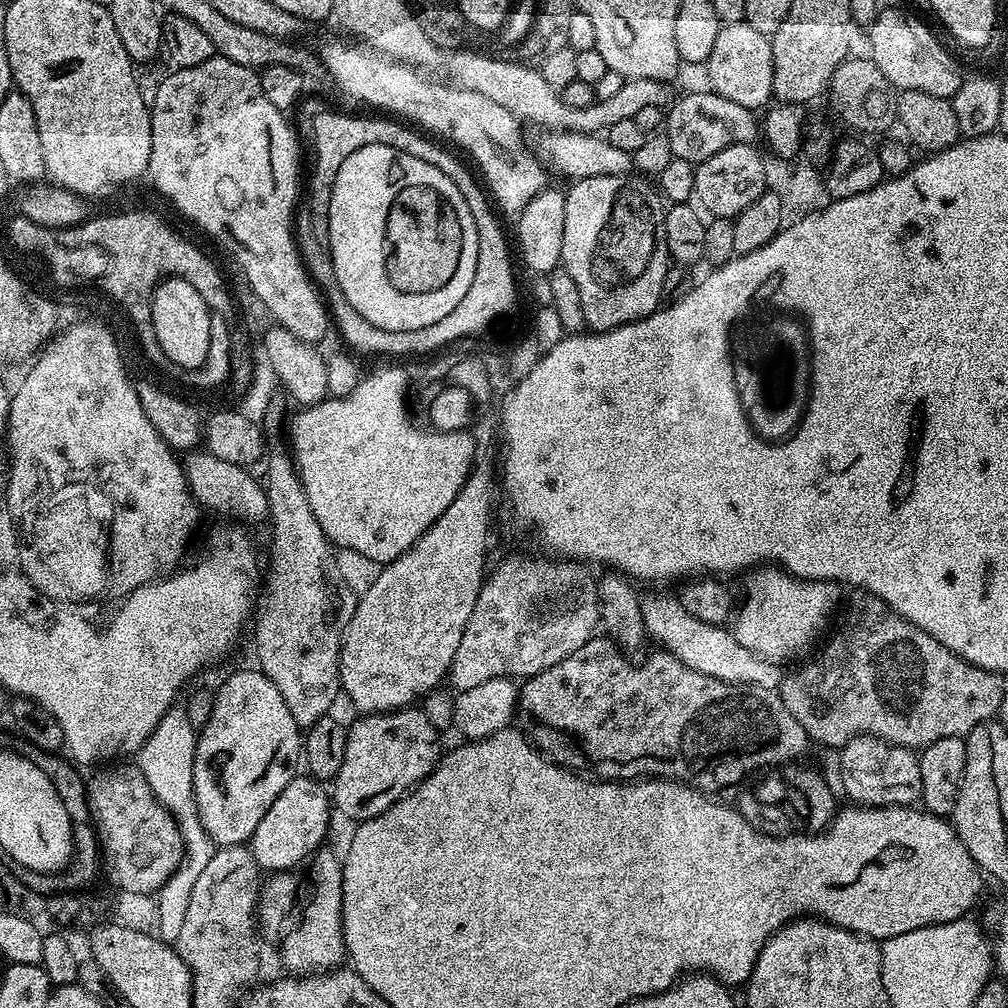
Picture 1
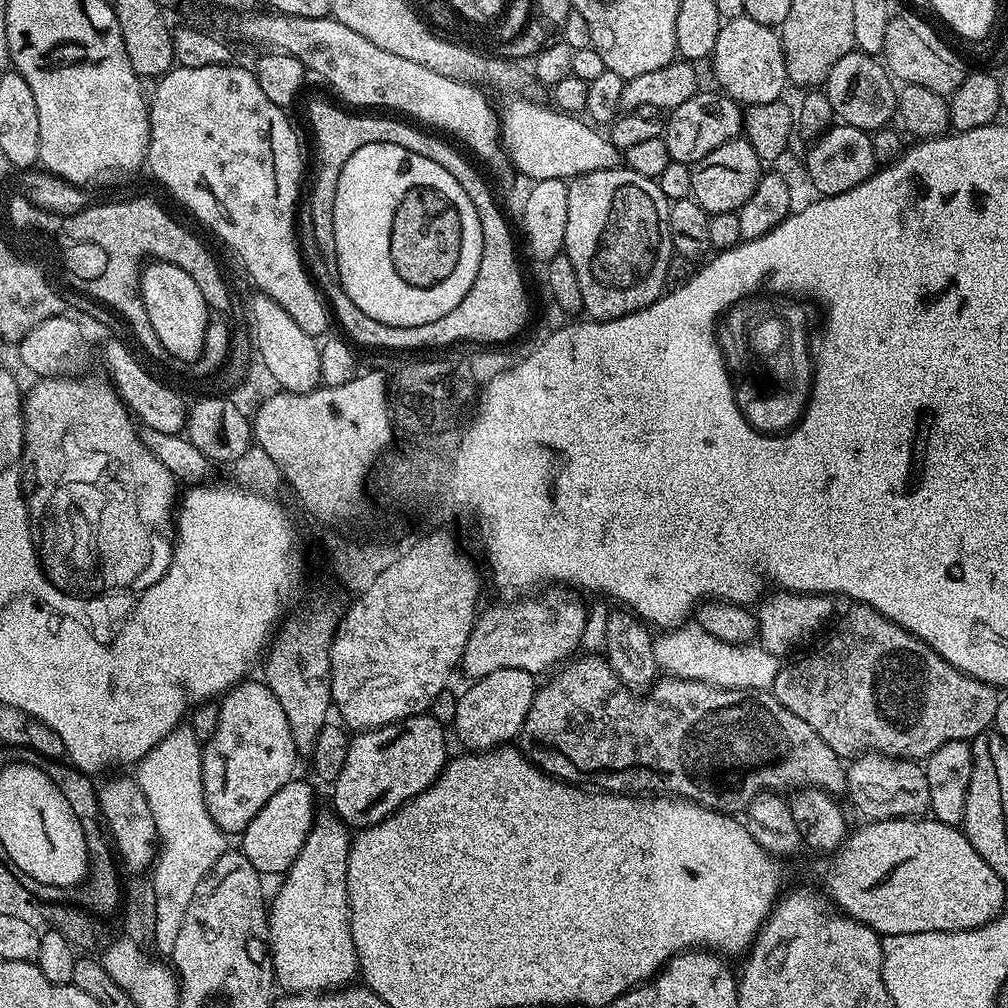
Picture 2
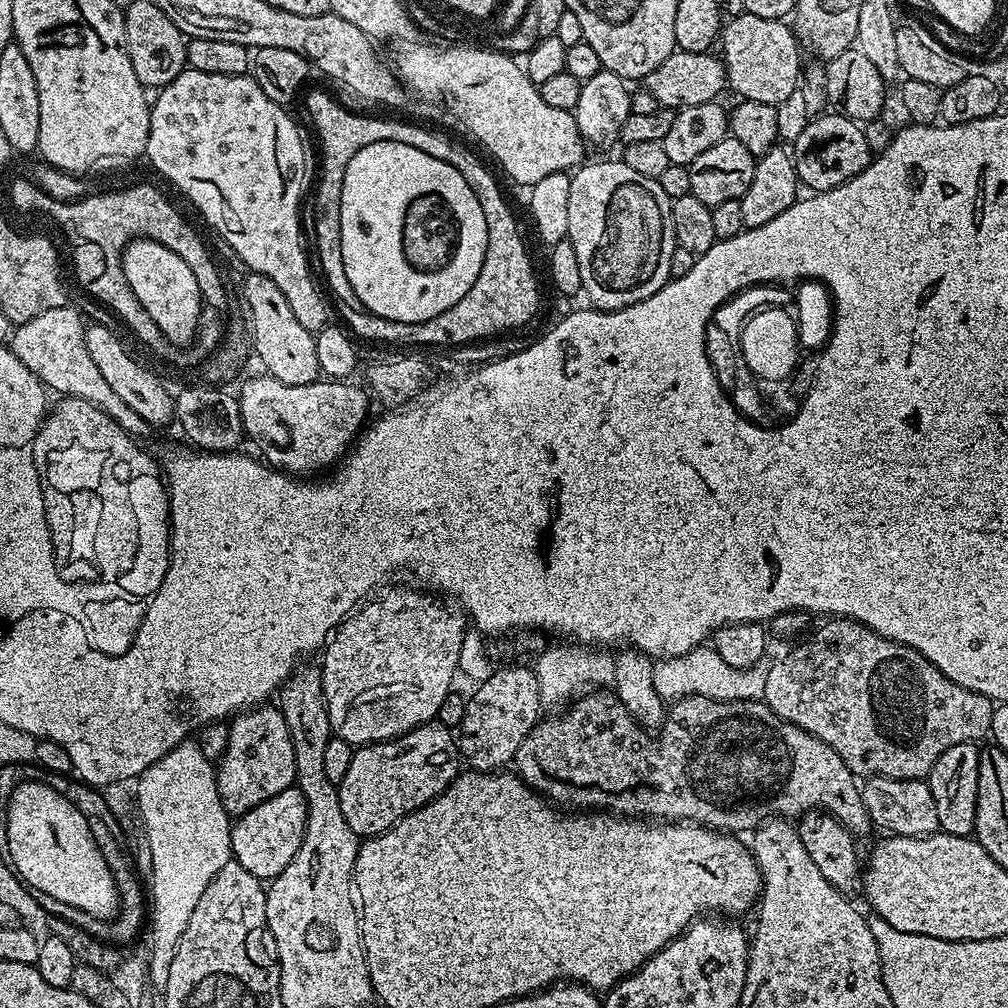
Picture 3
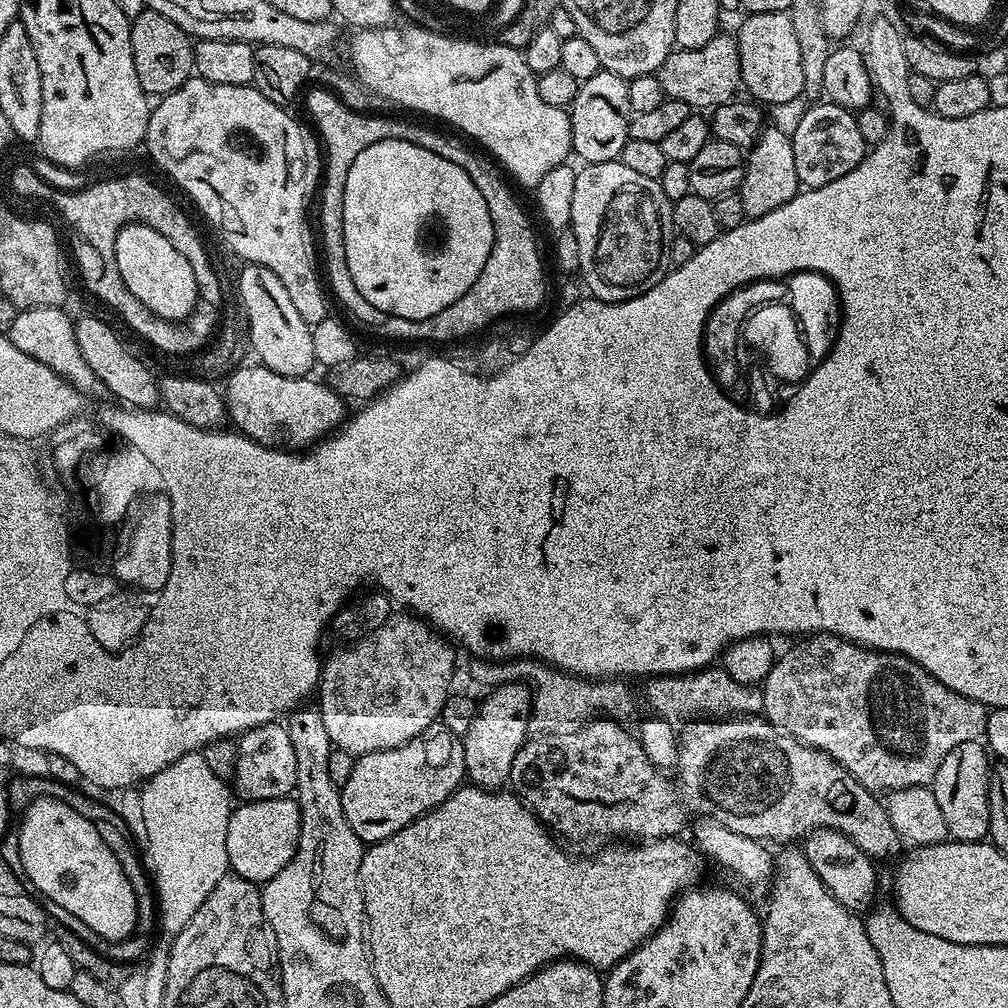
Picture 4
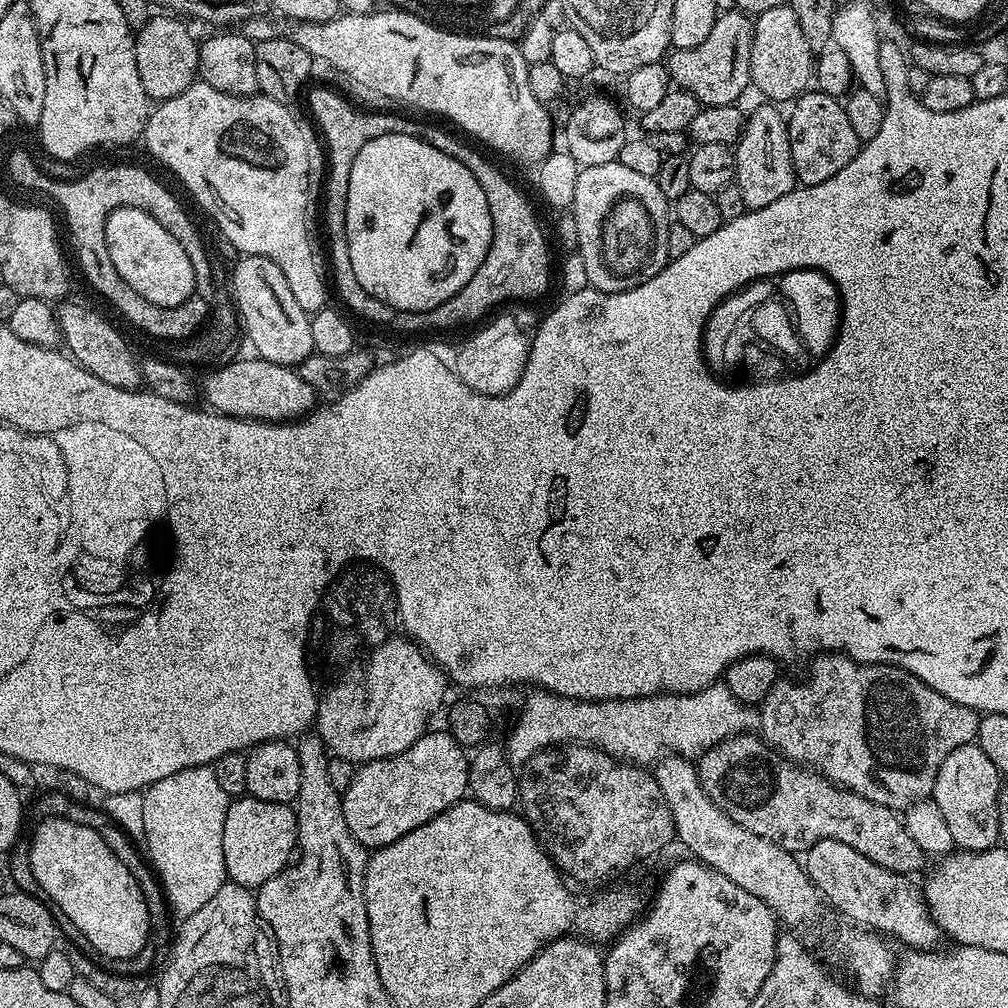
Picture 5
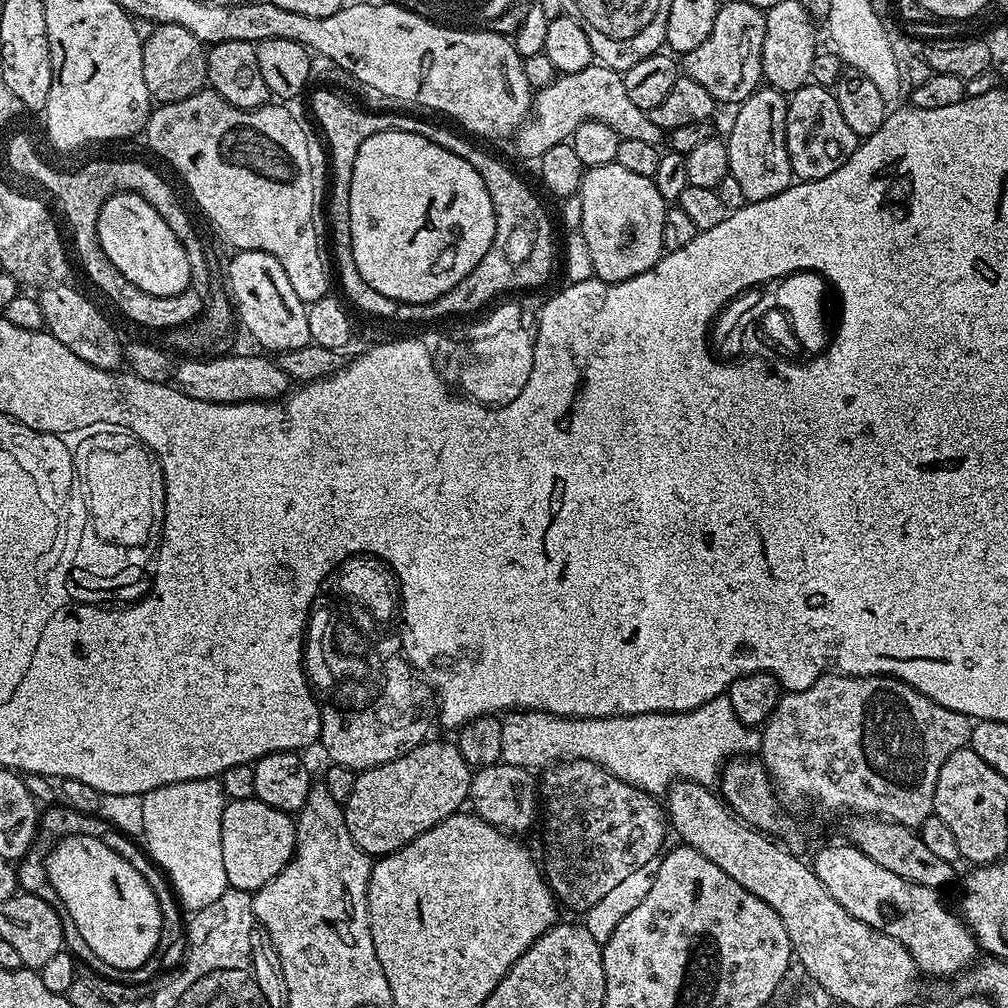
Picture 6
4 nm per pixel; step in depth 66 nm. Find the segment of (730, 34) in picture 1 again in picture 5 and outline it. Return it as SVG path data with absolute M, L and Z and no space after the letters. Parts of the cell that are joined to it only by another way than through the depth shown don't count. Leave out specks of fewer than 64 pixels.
M791 3L774 6L774 10L766 10L755 17L750 74L754 88L772 102L792 102L809 91L814 80L814 53L802 35L802 26L798 26L798 14L794 14Z

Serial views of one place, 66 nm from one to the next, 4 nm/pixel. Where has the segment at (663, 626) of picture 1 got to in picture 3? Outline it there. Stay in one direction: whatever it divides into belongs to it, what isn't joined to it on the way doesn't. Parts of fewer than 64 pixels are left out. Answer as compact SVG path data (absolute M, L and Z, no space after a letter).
M701 646L681 656L665 656L653 666L654 690L664 702L683 700L686 696L701 696L715 700L758 700L766 690L767 667L735 668L730 666L710 646Z

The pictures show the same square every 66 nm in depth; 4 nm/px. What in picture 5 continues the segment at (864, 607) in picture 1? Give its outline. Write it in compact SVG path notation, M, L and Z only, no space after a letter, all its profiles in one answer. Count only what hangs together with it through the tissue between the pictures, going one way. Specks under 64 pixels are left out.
M839 652L817 654L811 657L808 666L804 680L777 679L764 703L759 705L759 731L780 755L819 772L833 784L849 788L878 806L907 810L918 801L929 799L946 754L976 739L981 713L950 702L938 690L930 690L922 678L898 666L860 664Z

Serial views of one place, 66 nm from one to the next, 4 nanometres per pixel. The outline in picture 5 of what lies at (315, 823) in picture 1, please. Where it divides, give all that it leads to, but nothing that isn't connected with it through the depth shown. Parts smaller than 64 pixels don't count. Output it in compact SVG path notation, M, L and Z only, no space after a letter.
M247 794L241 796L241 800L233 799L226 810L226 826L222 826L222 858L231 883L258 890L288 867L297 851L296 813L286 804L266 802Z

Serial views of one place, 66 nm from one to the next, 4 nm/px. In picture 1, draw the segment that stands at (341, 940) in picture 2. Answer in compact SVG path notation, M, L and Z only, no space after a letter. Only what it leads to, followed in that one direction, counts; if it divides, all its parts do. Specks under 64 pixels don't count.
M321 847L311 857L312 893L308 905L299 913L300 924L293 923L283 933L280 944L280 960L292 974L315 974L339 968L345 963L344 931L342 930L342 878L344 865L339 855Z

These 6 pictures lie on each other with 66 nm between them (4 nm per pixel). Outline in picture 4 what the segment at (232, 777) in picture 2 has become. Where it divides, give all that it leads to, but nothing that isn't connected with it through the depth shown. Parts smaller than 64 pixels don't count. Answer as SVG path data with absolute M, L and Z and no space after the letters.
M273 722L252 728L239 737L238 743L234 792L241 801L273 800L293 795L296 786L294 746L290 746L290 734L283 723Z

